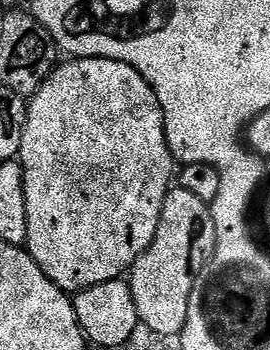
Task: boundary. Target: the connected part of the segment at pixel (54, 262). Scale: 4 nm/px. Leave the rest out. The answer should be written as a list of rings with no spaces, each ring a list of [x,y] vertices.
[[[99,56],[86,58],[71,58],[60,63],[51,73],[37,94],[30,97],[27,106],[27,121],[25,134],[21,138],[21,150],[18,161],[23,165],[23,181],[25,182],[25,210],[29,210],[29,234],[27,235],[26,251],[41,266],[41,270],[58,288],[68,294],[84,292],[89,286],[97,286],[101,282],[118,280],[124,274],[130,273],[132,266],[145,254],[145,250],[153,242],[153,234],[157,234],[157,222],[161,218],[161,206],[165,206],[165,198],[173,187],[173,177],[177,172],[177,161],[172,156],[165,138],[165,122],[161,102],[157,102],[157,94],[125,62],[103,60]]]

